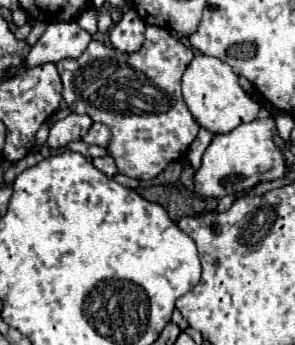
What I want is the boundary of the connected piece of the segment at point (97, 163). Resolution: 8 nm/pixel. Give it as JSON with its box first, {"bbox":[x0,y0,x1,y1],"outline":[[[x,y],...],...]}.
{"bbox":[93,156,117,176],"outline":[[[105,156],[105,158],[93,158],[93,166],[97,170],[101,170],[103,174],[107,176],[115,176],[117,174],[117,168],[115,168],[115,160],[111,156]]]}

